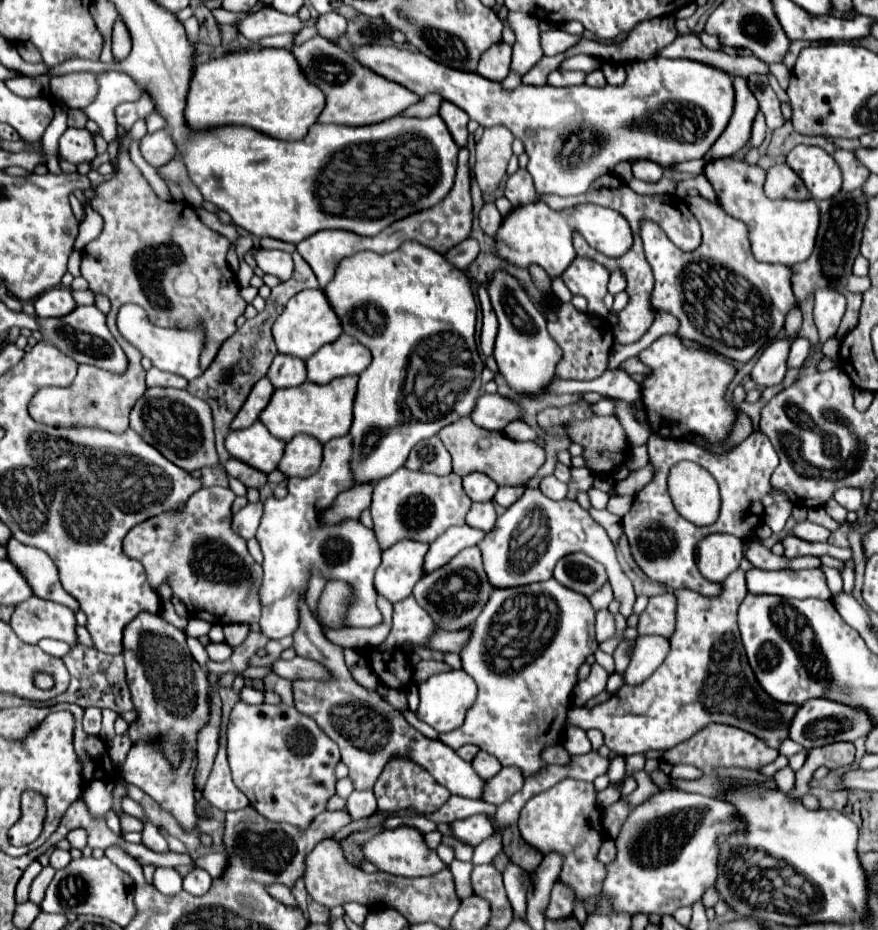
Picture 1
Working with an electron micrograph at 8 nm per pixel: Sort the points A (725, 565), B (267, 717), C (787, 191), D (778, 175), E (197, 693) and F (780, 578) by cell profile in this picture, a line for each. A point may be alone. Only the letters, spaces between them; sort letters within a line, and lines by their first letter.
A
B
C D
E
F

